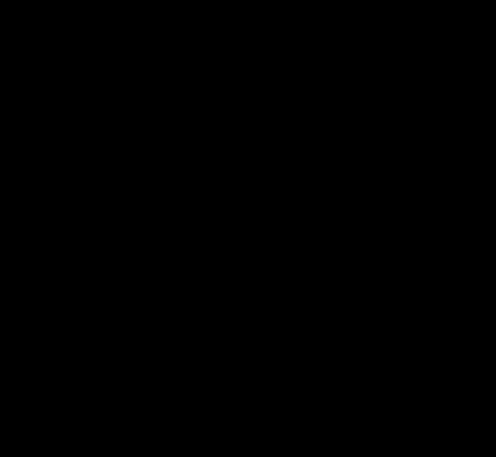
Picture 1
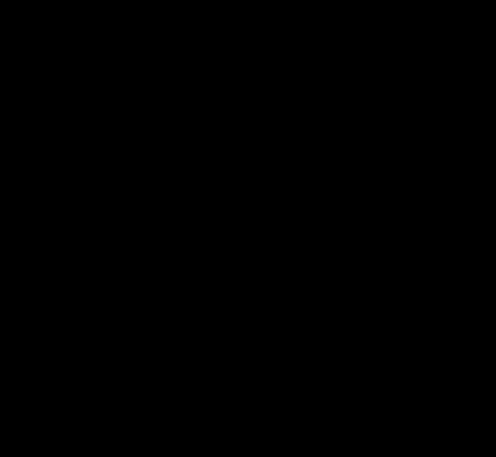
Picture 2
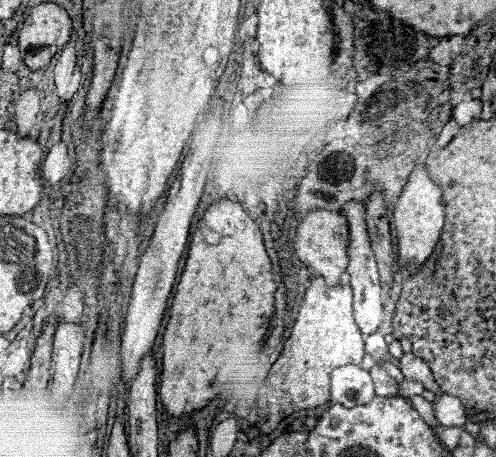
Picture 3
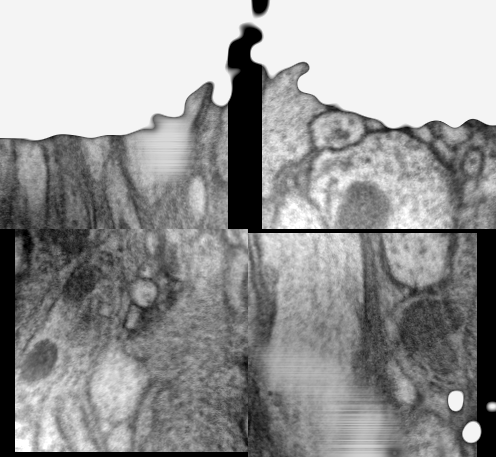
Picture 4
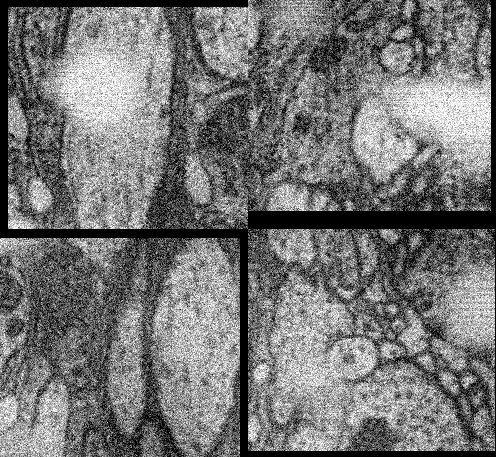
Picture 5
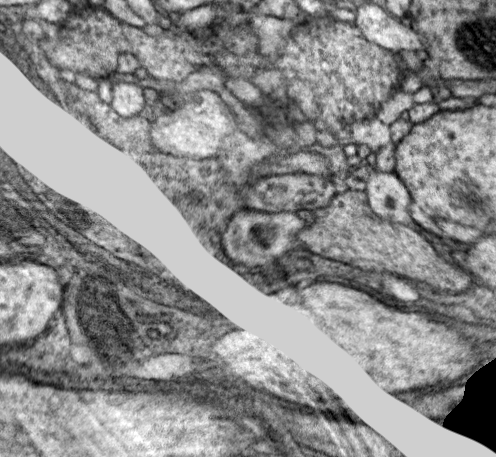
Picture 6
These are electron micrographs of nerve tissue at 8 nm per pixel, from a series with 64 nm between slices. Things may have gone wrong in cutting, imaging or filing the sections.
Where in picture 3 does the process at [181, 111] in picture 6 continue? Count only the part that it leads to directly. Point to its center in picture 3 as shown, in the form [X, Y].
[419, 217]

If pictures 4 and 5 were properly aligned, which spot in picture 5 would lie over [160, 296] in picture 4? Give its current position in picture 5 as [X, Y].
[415, 59]

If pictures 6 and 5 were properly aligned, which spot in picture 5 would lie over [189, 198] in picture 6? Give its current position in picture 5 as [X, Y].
[313, 136]

